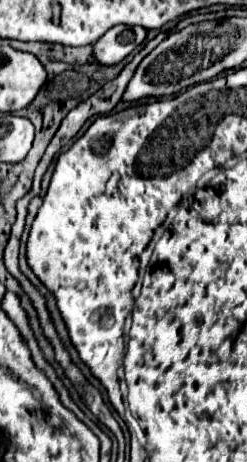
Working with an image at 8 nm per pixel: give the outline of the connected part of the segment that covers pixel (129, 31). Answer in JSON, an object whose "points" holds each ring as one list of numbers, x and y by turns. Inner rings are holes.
{"points":[[116,24,94,44,96,60,100,64,122,62,134,48,138,48,146,40,146,34,148,34,148,30,142,26]]}

